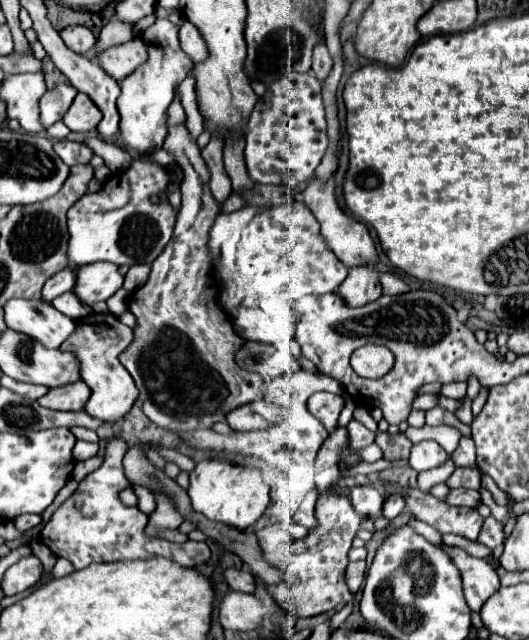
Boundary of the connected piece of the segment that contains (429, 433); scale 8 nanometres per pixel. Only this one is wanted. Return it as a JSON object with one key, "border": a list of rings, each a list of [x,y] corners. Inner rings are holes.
{"border":[[[439,425],[439,427],[421,427],[421,429],[415,429],[415,427],[409,427],[405,431],[405,435],[413,441],[413,443],[419,443],[419,441],[425,441],[425,439],[433,439],[437,443],[441,443],[441,447],[447,451],[447,453],[453,453],[459,439],[461,439],[461,433],[451,427],[451,425]]]}

